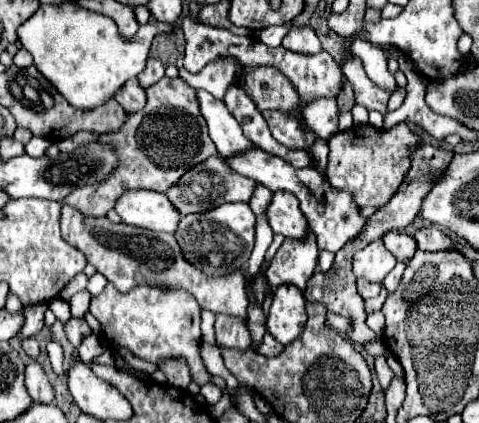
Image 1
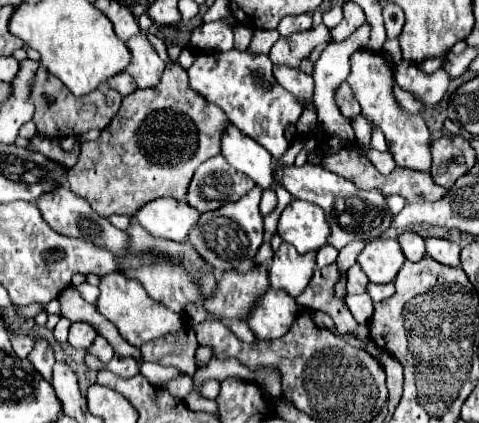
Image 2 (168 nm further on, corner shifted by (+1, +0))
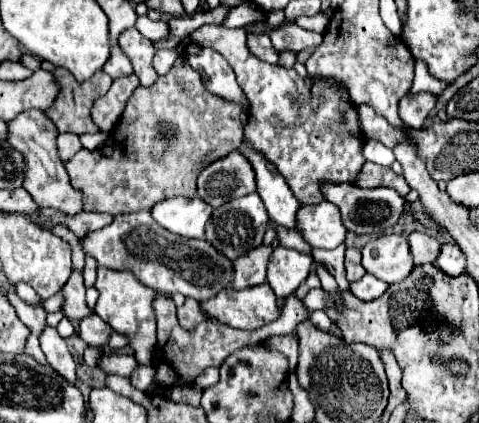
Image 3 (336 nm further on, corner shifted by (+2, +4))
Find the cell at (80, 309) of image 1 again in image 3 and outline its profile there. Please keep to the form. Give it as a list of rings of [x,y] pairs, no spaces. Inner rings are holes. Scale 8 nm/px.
[[[18,283],[15,285],[15,290],[18,296],[30,305],[36,306],[42,301],[34,289],[26,283]]]

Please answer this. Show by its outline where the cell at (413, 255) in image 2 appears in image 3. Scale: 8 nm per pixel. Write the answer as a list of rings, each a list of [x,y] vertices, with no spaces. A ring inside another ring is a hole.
[[[410,233],[408,235],[408,243],[410,243],[410,253],[416,265],[424,265],[424,263],[432,263],[436,259],[436,255],[440,253],[440,243],[426,235],[426,233]]]

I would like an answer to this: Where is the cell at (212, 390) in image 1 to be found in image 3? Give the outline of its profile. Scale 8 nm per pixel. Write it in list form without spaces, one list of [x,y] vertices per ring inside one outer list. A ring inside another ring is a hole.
[[[208,367],[208,369],[194,381],[194,385],[204,391],[204,389],[212,387],[216,381],[218,381],[218,369],[216,369],[216,367]]]

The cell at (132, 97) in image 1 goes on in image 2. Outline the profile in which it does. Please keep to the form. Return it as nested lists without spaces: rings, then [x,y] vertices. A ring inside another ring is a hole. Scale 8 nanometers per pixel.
[[[121,71],[121,75],[113,75],[113,79],[109,79],[109,87],[113,87],[115,91],[119,91],[123,97],[137,89],[133,77],[127,71]]]

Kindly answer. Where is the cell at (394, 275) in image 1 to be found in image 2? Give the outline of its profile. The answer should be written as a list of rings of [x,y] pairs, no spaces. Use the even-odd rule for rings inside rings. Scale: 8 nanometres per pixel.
[[[369,283],[367,293],[371,295],[373,301],[383,301],[383,299],[389,299],[389,297],[395,293],[395,285],[393,285],[393,283],[387,283],[387,285],[375,285],[375,283]]]

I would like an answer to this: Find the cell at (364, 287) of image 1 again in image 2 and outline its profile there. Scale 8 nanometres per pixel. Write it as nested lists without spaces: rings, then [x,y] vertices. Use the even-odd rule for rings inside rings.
[[[353,265],[347,273],[347,293],[363,293],[367,289],[367,275],[359,265]]]

